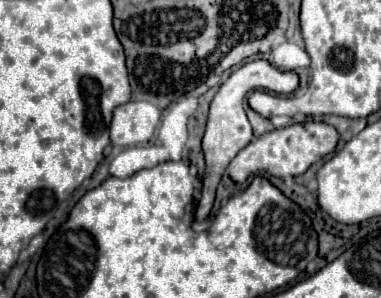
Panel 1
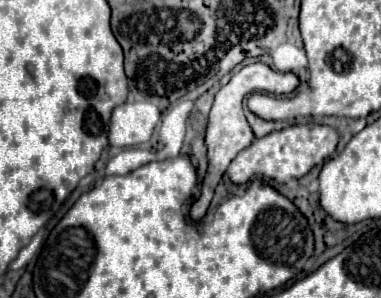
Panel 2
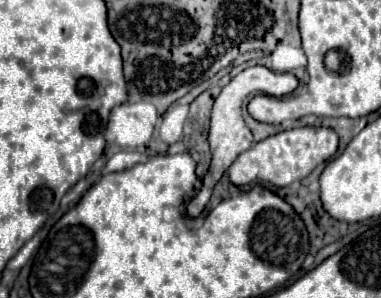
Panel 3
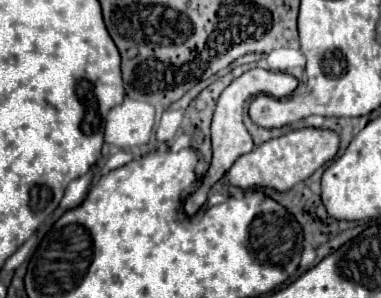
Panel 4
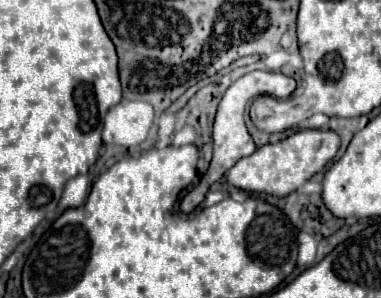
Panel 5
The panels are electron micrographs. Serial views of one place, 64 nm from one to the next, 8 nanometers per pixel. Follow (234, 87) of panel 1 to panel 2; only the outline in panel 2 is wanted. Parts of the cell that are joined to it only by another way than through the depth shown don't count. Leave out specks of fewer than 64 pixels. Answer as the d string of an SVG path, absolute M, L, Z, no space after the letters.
M254 62L254 64L248 64L244 66L240 72L236 72L230 82L226 86L220 88L220 92L216 94L214 98L214 104L212 104L212 110L210 110L210 116L208 116L208 128L206 128L206 148L208 148L208 170L206 170L206 176L202 180L202 194L200 198L192 204L190 208L190 216L194 222L200 222L204 216L206 216L206 210L212 202L212 196L214 196L214 190L216 190L216 184L220 182L220 178L224 176L228 164L238 156L240 150L244 150L246 146L252 144L254 140L254 134L252 134L252 128L244 116L244 110L242 110L242 102L248 94L252 92L272 92L272 94L290 94L294 92L298 86L298 76L294 72L276 72L272 70L268 64L264 62Z

